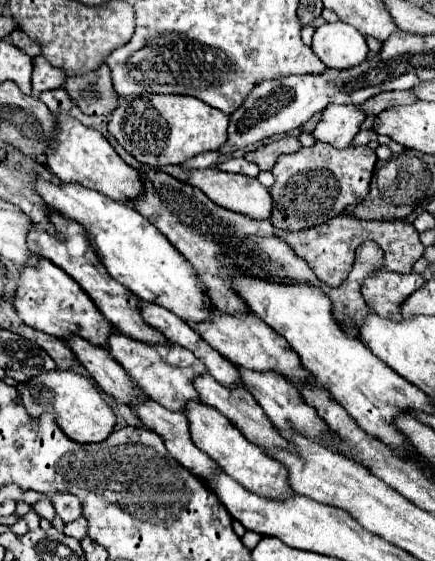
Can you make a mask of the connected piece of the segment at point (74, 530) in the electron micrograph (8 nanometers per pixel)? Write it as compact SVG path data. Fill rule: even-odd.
M77 519L73 523L67 523L65 525L65 535L69 537L75 537L77 541L81 541L83 537L87 537L87 519Z

